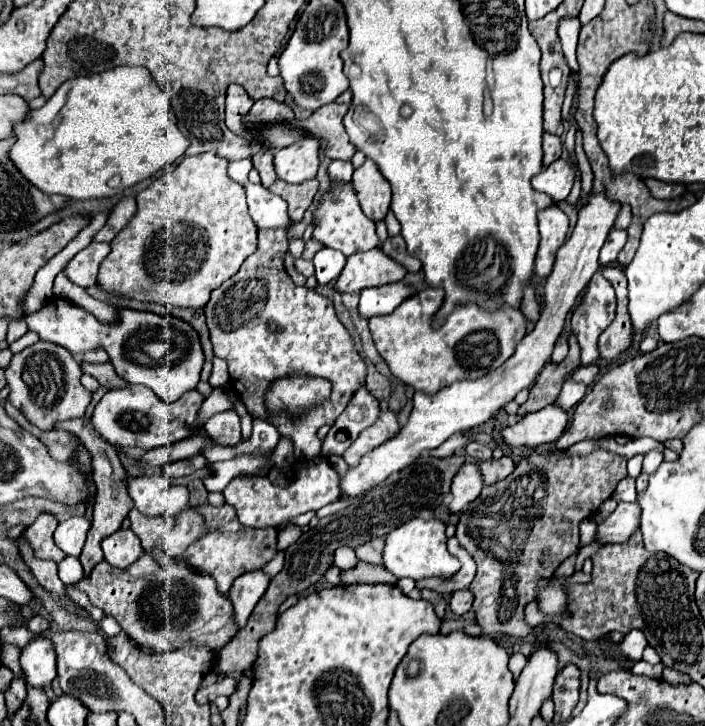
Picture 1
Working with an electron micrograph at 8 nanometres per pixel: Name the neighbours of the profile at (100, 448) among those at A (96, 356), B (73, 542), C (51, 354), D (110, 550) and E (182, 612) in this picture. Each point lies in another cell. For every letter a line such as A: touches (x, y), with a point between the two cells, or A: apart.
A: apart
B: touches (85, 540)
C: touches (69, 419)
D: touches (103, 539)
E: touches (92, 569)

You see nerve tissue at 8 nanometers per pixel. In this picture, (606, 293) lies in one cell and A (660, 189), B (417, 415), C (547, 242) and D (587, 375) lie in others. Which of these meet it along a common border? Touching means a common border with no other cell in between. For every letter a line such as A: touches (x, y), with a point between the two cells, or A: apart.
A: apart
B: touches (584, 291)
C: apart
D: touches (589, 365)

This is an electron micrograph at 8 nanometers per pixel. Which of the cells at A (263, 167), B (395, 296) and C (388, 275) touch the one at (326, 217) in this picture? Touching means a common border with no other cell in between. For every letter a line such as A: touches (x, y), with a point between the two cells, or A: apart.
A: apart
B: apart
C: touches (363, 251)

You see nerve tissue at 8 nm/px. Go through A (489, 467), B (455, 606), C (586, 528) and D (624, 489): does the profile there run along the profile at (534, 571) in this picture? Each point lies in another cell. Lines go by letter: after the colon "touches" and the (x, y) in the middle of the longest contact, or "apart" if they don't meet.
A: touches (501, 479)
B: touches (473, 596)
C: touches (579, 527)
D: touches (617, 485)

